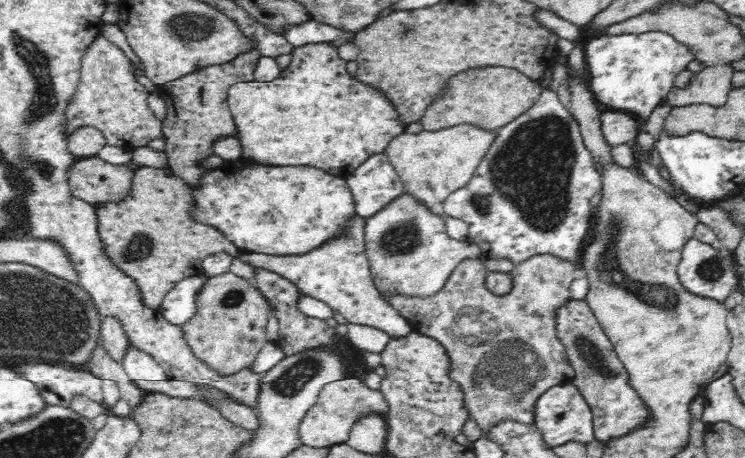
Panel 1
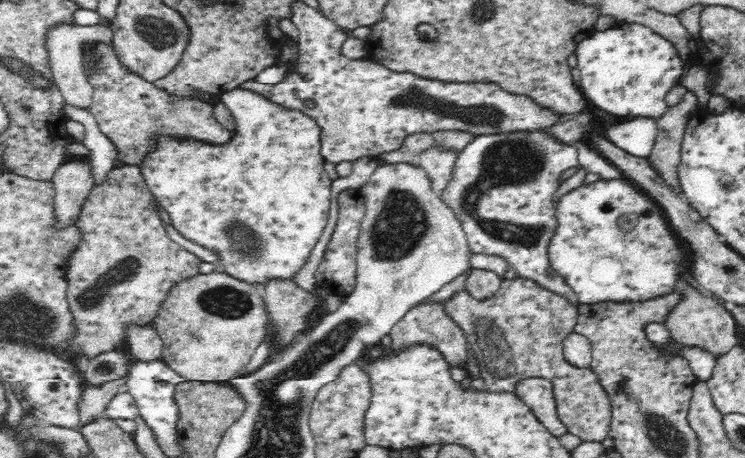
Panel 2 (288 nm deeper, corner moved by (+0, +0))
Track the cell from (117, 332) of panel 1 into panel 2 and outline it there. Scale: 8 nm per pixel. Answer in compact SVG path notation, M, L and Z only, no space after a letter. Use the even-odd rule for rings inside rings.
M126 380L104 384L100 388L86 388L76 404L76 408L78 408L78 426L76 428L80 430L82 426L104 418L110 400L120 392L126 392Z

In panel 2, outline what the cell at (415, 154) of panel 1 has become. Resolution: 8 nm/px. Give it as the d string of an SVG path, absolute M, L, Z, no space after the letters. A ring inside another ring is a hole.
M434 146L416 156L416 160L418 160L416 166L420 166L428 174L436 194L446 190L446 186L448 186L448 182L454 174L456 158L458 158L458 152L444 150L444 148L434 148Z

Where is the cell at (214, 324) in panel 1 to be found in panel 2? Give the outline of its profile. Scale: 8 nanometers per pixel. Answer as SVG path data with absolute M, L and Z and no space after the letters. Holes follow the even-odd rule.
M220 270L176 282L160 304L152 330L164 344L162 362L186 382L220 382L240 378L244 366L268 338L268 316L262 288L236 280Z

